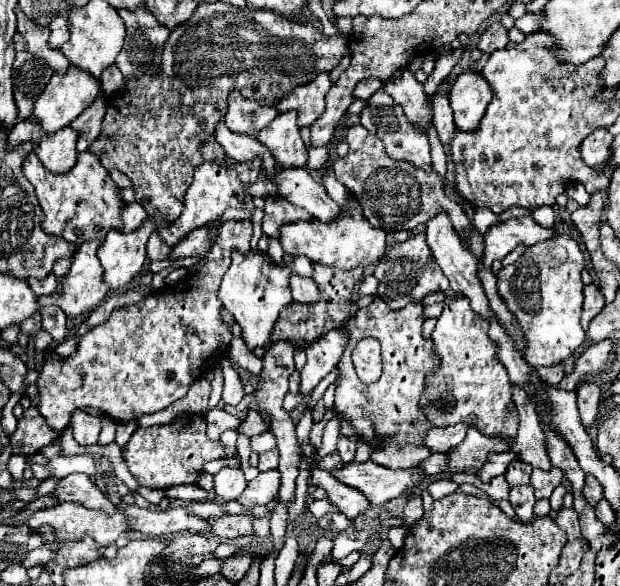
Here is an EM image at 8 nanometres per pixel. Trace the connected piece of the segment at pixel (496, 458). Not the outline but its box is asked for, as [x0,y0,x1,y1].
[479,451,519,481]

